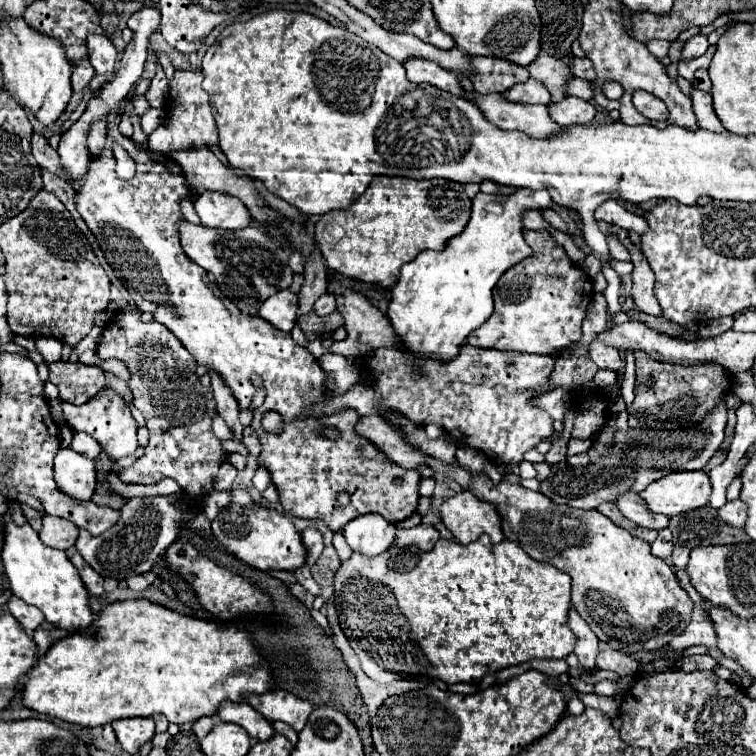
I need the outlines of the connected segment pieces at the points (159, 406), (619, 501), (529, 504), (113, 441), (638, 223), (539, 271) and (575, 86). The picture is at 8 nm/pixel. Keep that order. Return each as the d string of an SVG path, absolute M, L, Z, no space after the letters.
M121 309L105 325L103 339L97 347L97 357L121 359L131 371L129 389L133 393L133 405L141 409L147 429L151 433L145 455L137 459L129 469L119 471L123 483L153 485L167 477L175 479L181 489L193 499L213 491L213 479L223 463L225 451L219 439L211 431L211 419L215 415L215 401L211 391L201 387L195 375L195 359L179 339L157 321L143 323L139 309Z
M625 491L615 499L615 505L619 507L619 511L633 523L637 523L639 527L647 527L647 529L665 529L669 523L667 515L659 515L653 513L647 503L641 499L639 493L633 491Z
M473 473L475 481L471 491L497 507L503 533L507 539L517 541L535 561L549 563L559 571L571 575L573 587L573 607L587 621L591 631L599 641L609 643L613 649L621 653L635 653L641 649L659 649L669 643L675 635L683 633L691 621L693 601L689 593L679 585L679 579L669 563L655 557L651 553L651 545L639 537L633 537L629 531L617 527L611 519L601 515L599 511L573 509L569 505L557 505L549 497L539 491L529 491L521 485L511 485L507 481L493 485L487 477Z
M107 389L103 395L93 397L89 403L73 407L71 403L63 403L63 413L67 423L73 427L73 431L85 431L89 433L109 455L111 461L119 461L121 457L133 455L139 447L137 443L137 421L133 419L127 403L113 391Z
M605 201L603 205L599 205L595 209L595 219L603 219L607 223L613 223L613 225L619 225L623 229L629 229L629 231L635 231L639 235L643 235L645 229L649 229L649 223L645 217L639 217L639 215L633 215L631 211L623 209L617 201Z
M525 229L525 239L535 255L503 273L493 293L493 315L479 329L469 333L467 343L485 349L547 355L551 349L563 349L563 345L581 339L581 323L593 295L593 283L575 267L549 231Z
M575 79L571 85L569 85L569 95L575 95L575 97L581 97L581 99L587 99L591 101L593 99L593 85L589 81L583 81L583 79Z

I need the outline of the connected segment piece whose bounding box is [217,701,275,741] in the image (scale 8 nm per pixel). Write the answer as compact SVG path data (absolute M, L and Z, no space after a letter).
M225 701L219 707L217 713L223 721L227 723L237 723L241 725L249 737L257 739L257 741L269 741L275 737L275 729L273 723L267 721L263 715L259 715L259 711L255 711L251 705L247 705L245 701L233 703L233 701Z

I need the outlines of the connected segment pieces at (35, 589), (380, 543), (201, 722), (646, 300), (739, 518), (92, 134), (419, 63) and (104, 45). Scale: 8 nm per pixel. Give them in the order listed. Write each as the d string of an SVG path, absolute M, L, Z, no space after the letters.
M9 513L7 517L7 533L3 545L3 565L11 583L11 591L29 605L35 605L43 611L45 619L59 629L69 633L83 633L93 623L93 611L89 607L89 591L85 589L79 571L67 559L65 551L47 547L39 535L31 529L31 525L17 527L13 525Z
M359 515L343 529L347 545L365 557L377 557L385 553L393 545L395 533L397 527L379 515Z
M203 717L203 719L197 719L197 721L193 723L193 731L195 731L197 739L203 739L203 737L213 729L215 723L217 723L215 717Z
M631 245L631 263L635 265L631 277L633 277L633 301L639 311L649 315L661 315L661 307L653 295L653 271L639 251L639 247Z
M735 499L735 501L727 501L727 503L717 511L717 515L719 515L729 527L743 529L743 527L745 527L745 519L747 519L747 509L743 507L743 501L741 501L741 499Z
M97 121L89 131L89 151L91 151L91 157L95 157L95 159L99 159L105 149L105 141L107 141L105 123L107 121Z
M423 59L407 61L405 71L407 71L407 79L413 83L431 83L433 87L449 91L457 97L463 95L463 87L461 87L457 75L447 69L441 69L433 61L423 61Z
M93 35L87 39L89 61L97 73L113 73L117 63L117 47L107 35Z

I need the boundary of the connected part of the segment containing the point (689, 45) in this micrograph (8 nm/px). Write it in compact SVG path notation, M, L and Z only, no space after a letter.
M693 35L691 39L685 41L685 45L681 47L681 61L691 61L695 57L701 57L707 49L709 41L707 41L707 35Z

